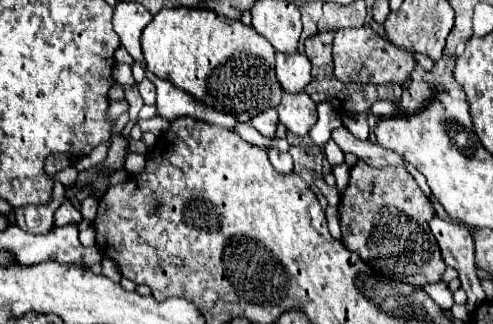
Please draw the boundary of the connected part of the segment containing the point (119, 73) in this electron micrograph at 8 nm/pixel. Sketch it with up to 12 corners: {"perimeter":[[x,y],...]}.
{"perimeter":[[115,63],[112,78],[121,85],[135,85],[130,65]]}

